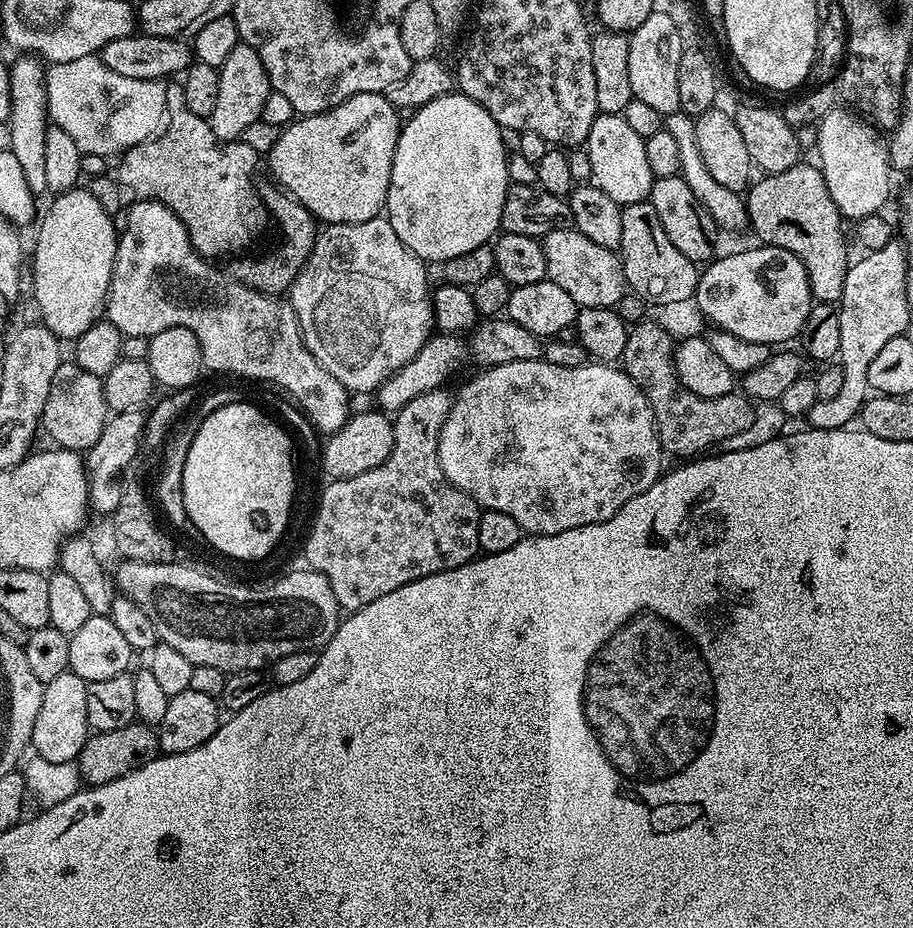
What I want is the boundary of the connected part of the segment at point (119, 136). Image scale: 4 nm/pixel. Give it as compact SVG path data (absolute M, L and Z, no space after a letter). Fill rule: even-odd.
M96 54L86 58L74 58L74 62L48 64L44 73L44 85L48 91L49 121L55 127L66 130L66 134L74 138L74 146L78 146L78 150L85 157L119 157L121 153L128 152L134 146L153 139L161 131L166 120L168 84L165 81L126 78L122 74L114 74L114 70L103 64Z

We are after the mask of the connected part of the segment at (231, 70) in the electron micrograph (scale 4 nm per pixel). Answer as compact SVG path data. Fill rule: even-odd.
M243 42L236 44L226 62L222 62L214 114L206 118L218 139L222 142L240 140L244 130L260 122L262 105L272 91L272 83L268 80L266 66L262 66L262 58L258 58L258 50Z

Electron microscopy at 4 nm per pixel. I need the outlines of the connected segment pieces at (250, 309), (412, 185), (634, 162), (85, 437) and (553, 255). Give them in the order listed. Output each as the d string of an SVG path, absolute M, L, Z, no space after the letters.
M137 199L135 203L133 208L131 205L127 209L128 221L124 228L122 224L122 231L116 241L116 261L108 287L106 319L118 326L118 330L125 336L151 338L162 330L185 328L194 334L194 338L198 338L205 369L213 368L216 372L230 372L270 384L272 354L278 354L278 350L307 348L291 301L260 292L231 275L223 276L212 265L215 263L209 262L193 250L186 226L165 204L159 204L157 200L141 199Z
M449 94L442 98L434 98L434 102L415 109L409 116L412 117L409 120L407 117L406 123L400 129L398 146L394 150L394 166L392 167L390 182L388 183L386 218L390 222L390 226L394 226L394 234L398 234L398 238L402 238L404 245L425 262L431 262L431 260L443 262L456 257L457 254L466 254L466 250L474 250L474 246L482 246L489 243L497 235L500 228L502 206L506 202L506 194L510 187L508 179L508 158L510 152L509 149L504 149L505 133L502 131L500 124L494 122L494 118L490 118L490 114L485 108L478 106L478 102L474 102L469 96L463 94Z
M606 112L597 115L594 126L590 126L586 151L590 154L591 183L600 188L602 194L610 194L610 198L621 206L649 199L654 177L646 158L645 139L638 136L623 114Z
M62 362L52 379L50 398L46 398L42 417L43 431L48 431L49 438L53 440L51 443L61 448L69 448L72 452L87 453L88 449L94 446L94 442L98 442L98 437L102 435L104 423L107 422L109 415L104 397L103 379L94 374L86 374L86 370L82 370L75 362Z
M575 227L556 228L549 236L543 237L548 279L552 280L580 308L616 308L619 300L626 293L624 267L620 265L620 257L613 249L598 246L598 242L590 242Z

